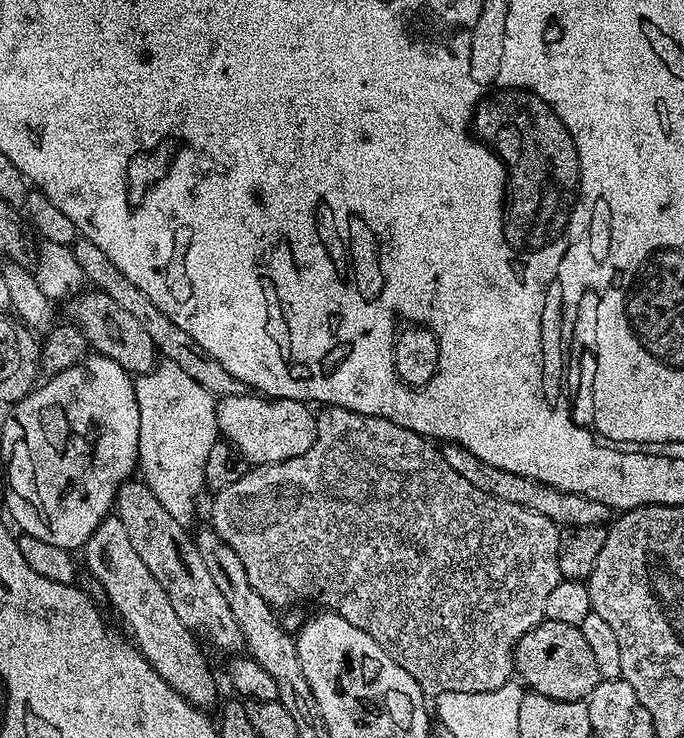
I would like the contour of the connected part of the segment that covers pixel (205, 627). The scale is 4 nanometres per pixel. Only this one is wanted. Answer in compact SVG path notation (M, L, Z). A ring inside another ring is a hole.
M129 478L122 486L118 486L114 515L122 522L122 527L126 529L126 535L138 553L138 558L142 558L146 570L150 570L150 574L158 578L158 586L166 590L166 598L170 598L170 606L174 606L174 614L178 614L182 626L186 626L189 632L202 640L209 640L214 647L221 648L222 651L228 652L227 654L239 653L244 648L244 635L238 622L234 622L234 614L230 614L230 605L226 603L226 598L222 598L210 570L206 570L206 562L202 562L202 554L198 554L193 533L170 518L169 511L158 502L158 498L140 478Z

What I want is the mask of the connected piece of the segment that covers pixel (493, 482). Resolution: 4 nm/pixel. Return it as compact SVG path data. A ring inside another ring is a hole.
M445 443L442 448L446 462L450 462L450 470L462 474L470 486L478 486L482 494L490 494L502 502L510 502L514 506L522 506L526 510L534 510L534 514L542 514L550 518L561 529L578 526L604 526L613 519L613 509L602 502L594 502L594 498L586 498L582 494L570 494L566 490L558 490L554 486L546 486L537 480L531 480L518 474L510 474L510 470L498 470L498 466L490 466L490 462L482 462L482 458L470 454L457 444Z

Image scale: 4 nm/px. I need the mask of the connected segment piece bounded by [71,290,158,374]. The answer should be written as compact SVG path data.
M88 290L77 295L71 304L71 319L88 339L89 349L93 353L118 362L118 366L122 366L130 374L151 372L157 367L158 353L154 342L150 342L150 334L146 334L144 327L129 312L122 310L122 306L114 302L114 298L99 290Z

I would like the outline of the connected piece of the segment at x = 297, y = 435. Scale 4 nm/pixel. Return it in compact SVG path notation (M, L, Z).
M260 394L222 396L219 397L216 412L219 435L238 449L249 465L286 462L306 454L306 450L314 446L316 412L302 400L265 398Z

